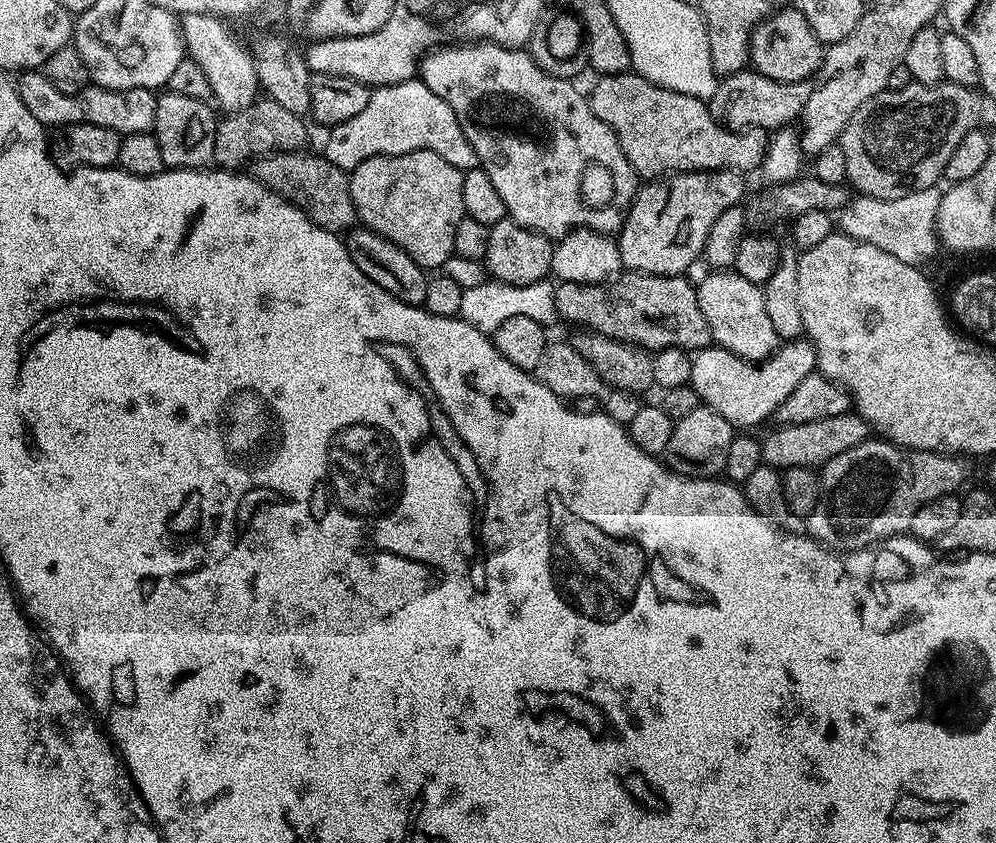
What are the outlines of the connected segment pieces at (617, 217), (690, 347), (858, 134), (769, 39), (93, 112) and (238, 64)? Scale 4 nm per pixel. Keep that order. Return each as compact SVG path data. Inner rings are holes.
M489 40L449 44L426 52L424 59L420 61L418 76L426 86L430 86L430 90L434 90L434 94L438 94L438 98L442 98L442 102L446 102L446 106L450 106L450 110L454 110L454 118L458 118L458 126L462 126L465 145L470 149L471 155L472 152L476 155L475 163L478 167L486 170L486 174L490 174L494 190L498 190L502 203L506 205L507 219L522 225L523 228L529 228L531 232L542 234L553 242L559 241L560 237L573 231L574 226L605 234L619 233L624 225L624 214L632 205L632 200L638 191L638 177L634 166L630 166L626 154L622 154L622 146L618 146L614 130L610 130L610 126L606 126L606 122L602 122L602 118L594 114L594 110L588 105L588 96L580 93L572 85L575 83L571 79L551 76L546 70L542 70L536 59L532 57L531 51L524 48L507 48L501 44L492 44Z
M621 271L615 278L603 284L575 284L574 282L560 282L556 284L554 302L556 314L561 321L569 320L581 329L590 332L600 332L615 340L623 340L625 344L633 345L641 350L653 354L663 348L685 348L693 354L701 348L712 344L710 326L706 326L706 314L698 306L696 284L688 281L687 275L655 276L645 272Z
M913 82L897 92L879 92L850 117L839 138L842 154L846 154L847 183L859 195L878 200L903 198L939 185L958 142L977 131L980 100L976 88L947 82Z
M781 6L772 15L757 24L752 32L752 37L748 43L748 58L751 67L755 71L761 72L766 78L774 78L778 82L802 82L812 80L819 73L821 66L824 65L825 45L820 43L820 39L810 30L810 24L798 10L791 6Z
M40 70L21 71L15 77L14 83L22 102L26 102L26 110L30 110L30 114L34 114L34 118L38 118L38 122L45 126L93 124L94 126L106 126L106 130L114 130L121 134L152 132L154 129L157 93L151 88L110 90L89 86L74 94L64 94Z
M183 14L179 21L187 55L194 62L198 62L206 78L210 78L212 100L217 105L220 103L225 113L246 110L246 106L255 104L258 99L256 62L252 59L249 45L240 44L239 38L224 25L227 23L221 17Z

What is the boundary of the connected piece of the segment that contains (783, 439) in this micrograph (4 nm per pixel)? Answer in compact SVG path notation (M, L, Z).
M849 410L838 414L834 418L822 418L818 422L802 422L801 424L785 424L763 437L762 454L764 463L772 468L803 468L819 469L830 458L838 458L838 454L846 454L854 446L869 439L870 426L855 411Z

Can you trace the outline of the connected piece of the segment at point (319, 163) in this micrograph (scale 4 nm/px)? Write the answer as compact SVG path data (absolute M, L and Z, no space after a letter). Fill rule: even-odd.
M273 151L257 156L251 161L250 175L262 186L298 206L298 210L306 213L318 226L337 234L347 233L357 223L354 202L350 198L349 173L334 166L334 162L330 162L324 155L316 153L315 156L308 151Z

